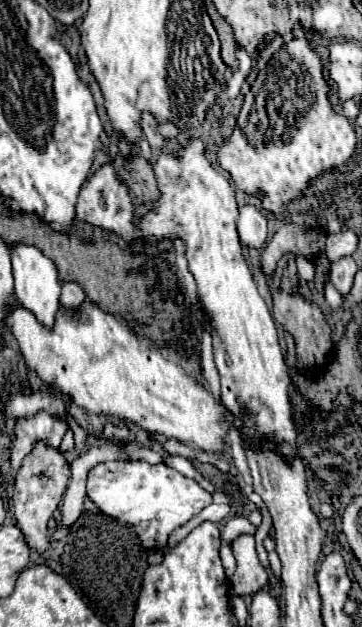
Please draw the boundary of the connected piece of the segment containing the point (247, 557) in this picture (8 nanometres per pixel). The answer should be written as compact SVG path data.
M241 535L233 541L233 553L237 559L237 571L231 577L231 587L235 595L253 595L267 585L267 573L259 563L255 537Z

